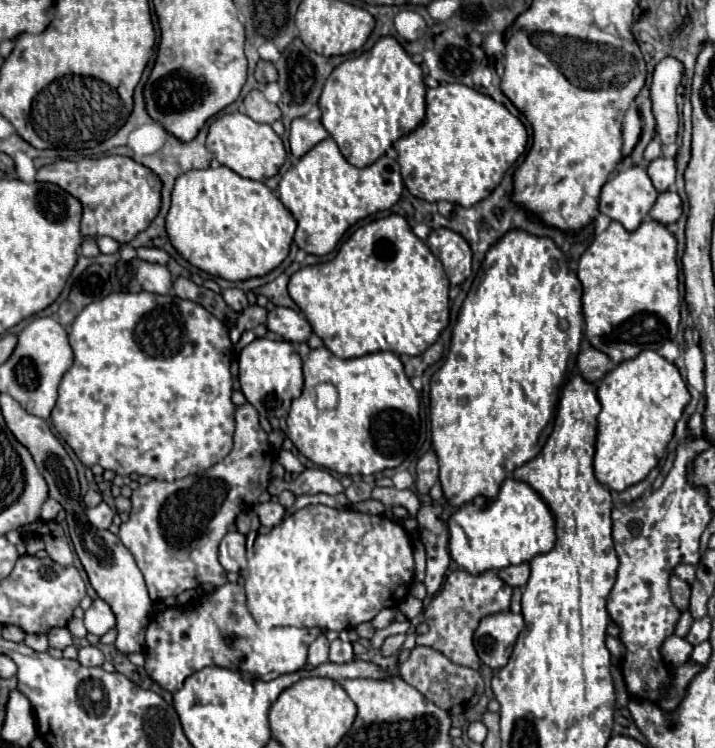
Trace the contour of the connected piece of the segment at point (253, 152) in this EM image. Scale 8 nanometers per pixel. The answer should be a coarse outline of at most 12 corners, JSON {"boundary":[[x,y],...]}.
{"boundary":[[226,113],[206,149],[246,179],[266,181],[286,161],[270,125]]}

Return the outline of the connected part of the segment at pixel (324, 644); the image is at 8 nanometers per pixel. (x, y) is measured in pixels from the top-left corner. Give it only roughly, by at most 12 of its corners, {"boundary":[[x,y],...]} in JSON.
{"boundary":[[322,633],[308,651],[308,663],[328,663],[328,639]]}

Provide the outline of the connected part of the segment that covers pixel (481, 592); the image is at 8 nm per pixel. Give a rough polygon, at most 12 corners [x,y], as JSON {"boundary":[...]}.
{"boundary":[[452,571],[424,609],[432,647],[480,669],[472,641],[486,615],[508,611],[496,571]]}

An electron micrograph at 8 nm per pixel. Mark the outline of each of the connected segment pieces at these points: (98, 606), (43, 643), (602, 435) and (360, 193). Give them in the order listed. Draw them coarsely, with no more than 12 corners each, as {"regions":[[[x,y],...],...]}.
{"regions":[[[96,599],[84,615],[88,633],[104,635],[116,625],[106,601]],[[26,635],[24,643],[34,651],[48,649],[46,635]],[[648,349],[598,383],[594,473],[658,465],[690,393]],[[328,137],[282,175],[294,243],[326,255],[400,199],[396,159],[354,167]]]}

